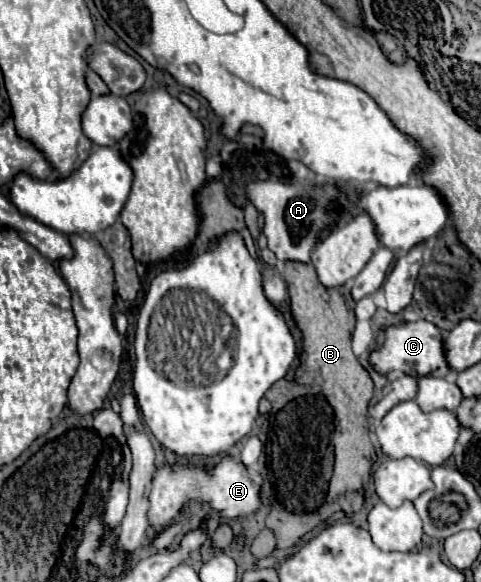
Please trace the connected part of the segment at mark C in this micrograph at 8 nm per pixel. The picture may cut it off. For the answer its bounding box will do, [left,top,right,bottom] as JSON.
[369,321,449,377]

